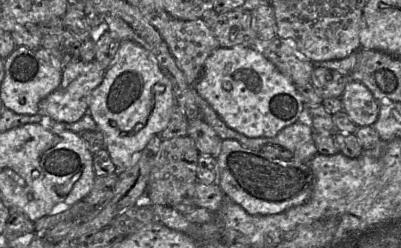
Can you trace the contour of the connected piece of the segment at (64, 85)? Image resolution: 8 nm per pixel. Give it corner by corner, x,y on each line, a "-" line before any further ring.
78,60
63,68
61,84
40,104
39,114
57,122
73,123
88,113
90,96
105,71
95,60

